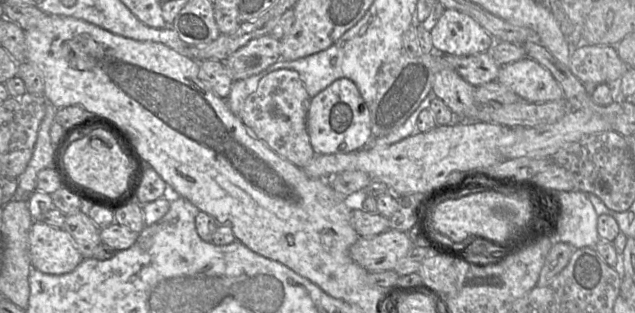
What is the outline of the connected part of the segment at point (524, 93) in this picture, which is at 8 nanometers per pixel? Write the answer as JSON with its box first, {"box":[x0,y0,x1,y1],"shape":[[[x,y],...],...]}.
{"box":[496,57,564,103],"shape":[[[529,57],[500,66],[496,81],[528,103],[564,98],[563,90],[550,71]]]}

